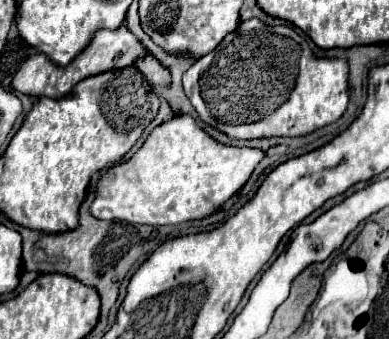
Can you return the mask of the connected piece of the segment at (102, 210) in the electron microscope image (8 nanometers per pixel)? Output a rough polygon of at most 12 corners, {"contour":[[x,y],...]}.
{"contour":[[192,116],[154,128],[98,180],[92,214],[200,220],[264,158]]}

